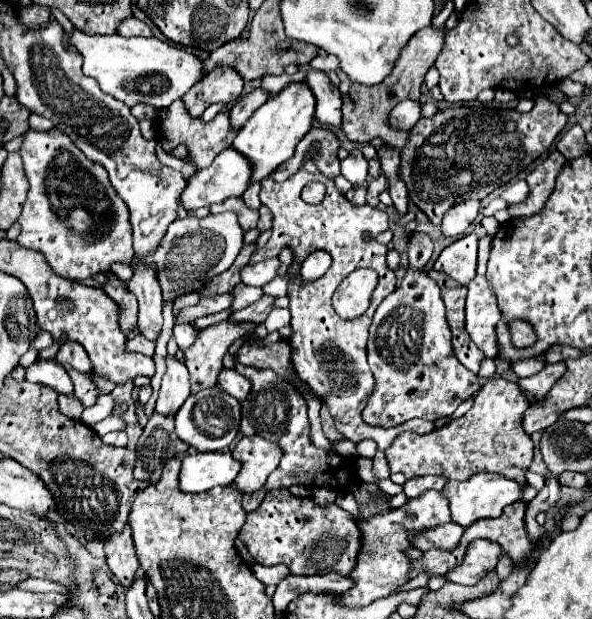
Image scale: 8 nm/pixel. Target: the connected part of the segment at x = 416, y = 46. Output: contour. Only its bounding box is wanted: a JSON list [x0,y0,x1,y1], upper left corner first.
[337,26,445,148]

